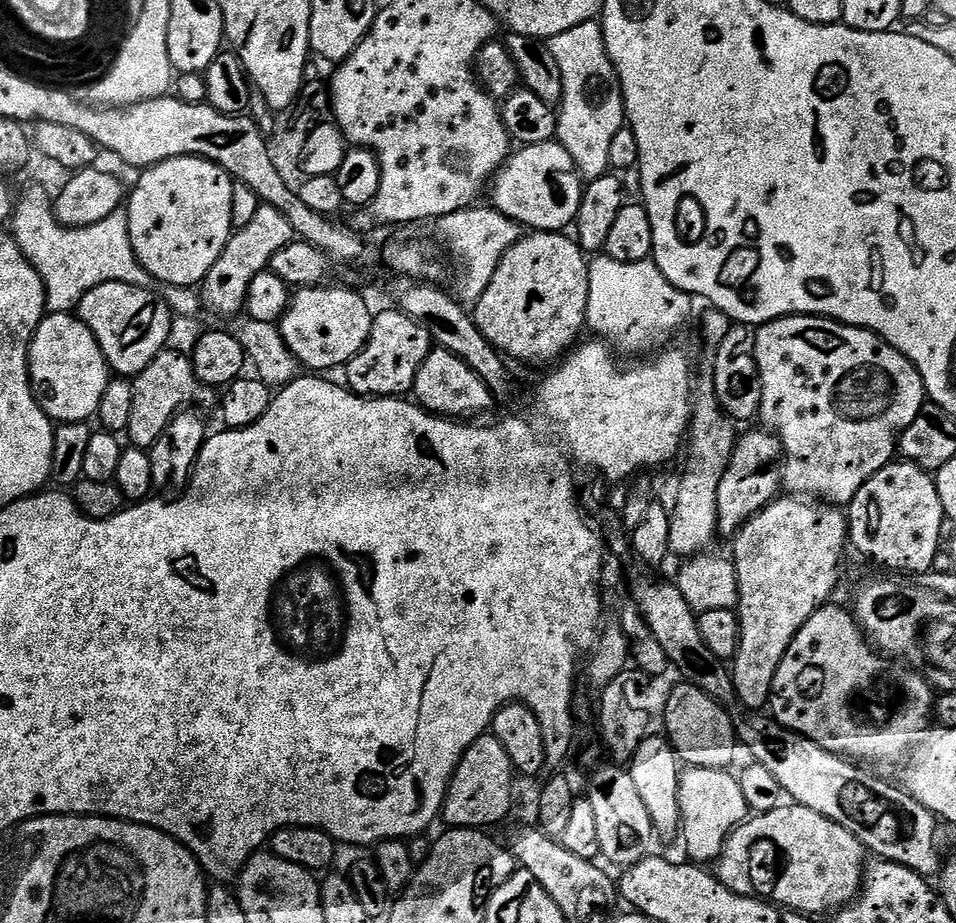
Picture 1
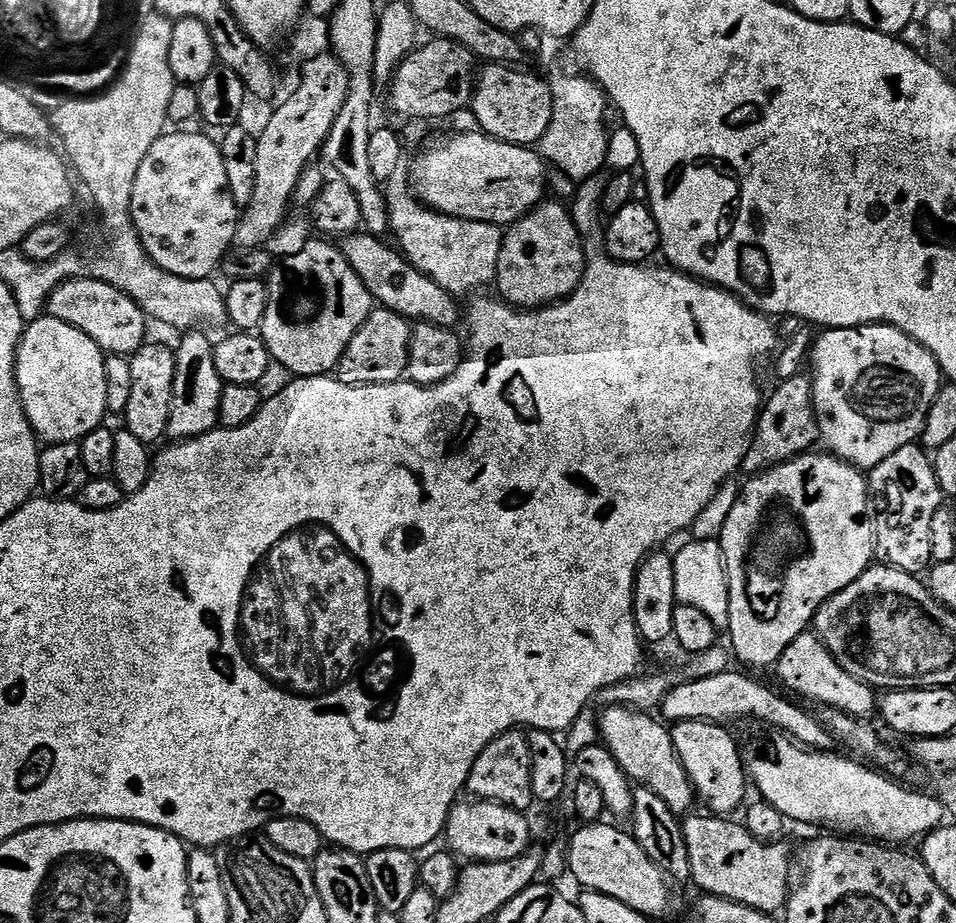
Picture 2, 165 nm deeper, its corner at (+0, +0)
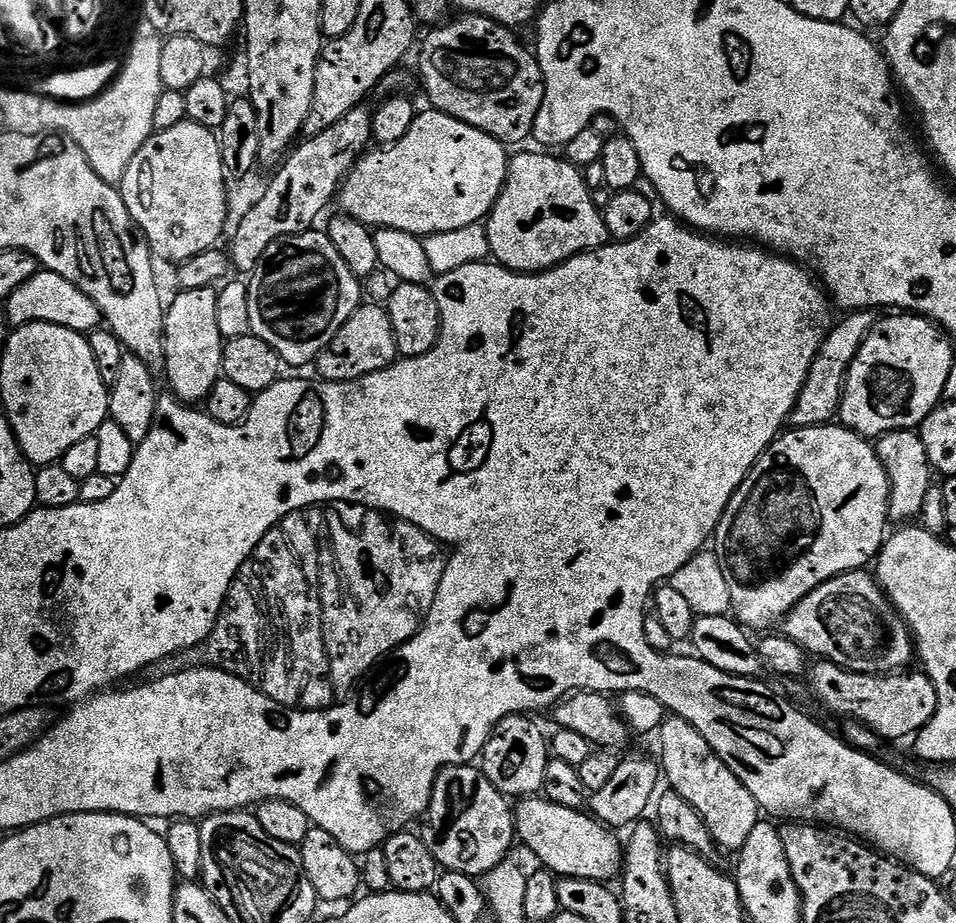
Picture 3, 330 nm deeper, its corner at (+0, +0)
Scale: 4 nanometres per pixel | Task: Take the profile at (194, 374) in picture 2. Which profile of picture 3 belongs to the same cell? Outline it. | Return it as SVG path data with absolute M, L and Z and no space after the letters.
M215 287L177 291L177 296L170 300L164 314L164 366L168 372L168 384L171 395L189 406L200 406L207 401L210 390L222 379L224 371L225 338L218 330L218 292Z

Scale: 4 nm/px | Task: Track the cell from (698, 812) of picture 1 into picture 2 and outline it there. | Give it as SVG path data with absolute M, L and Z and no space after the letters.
M627 706L618 708L605 707L604 713L600 716L600 736L605 748L610 750L610 754L614 754L614 758L618 762L618 766L625 772L628 779L637 785L649 788L654 794L658 794L658 798L662 798L662 802L666 802L666 806L670 806L670 810L675 816L681 818L689 815L693 811L692 803L697 803L698 797L696 791L692 789L690 778L686 774L686 770L682 766L682 762L676 756L676 747L672 741L673 733L663 728L665 725L659 719L655 720L655 715L649 714L644 710L637 710Z

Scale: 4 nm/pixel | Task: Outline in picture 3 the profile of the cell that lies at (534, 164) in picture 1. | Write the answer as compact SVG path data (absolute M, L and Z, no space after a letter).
M421 111L414 118L414 126L410 126L410 134L406 134L402 142L361 156L338 193L338 204L344 207L341 208L343 215L353 216L373 230L402 230L421 238L439 232L462 230L462 226L479 224L487 217L508 181L509 149L490 134L450 114L427 111Z

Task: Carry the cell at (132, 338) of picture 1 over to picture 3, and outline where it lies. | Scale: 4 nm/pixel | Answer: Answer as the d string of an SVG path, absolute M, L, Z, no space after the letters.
M41 270L36 273L26 286L18 286L14 294L6 301L6 319L13 329L24 324L53 324L66 326L66 330L74 330L81 334L91 334L101 327L100 308L74 282L66 282L57 272Z

